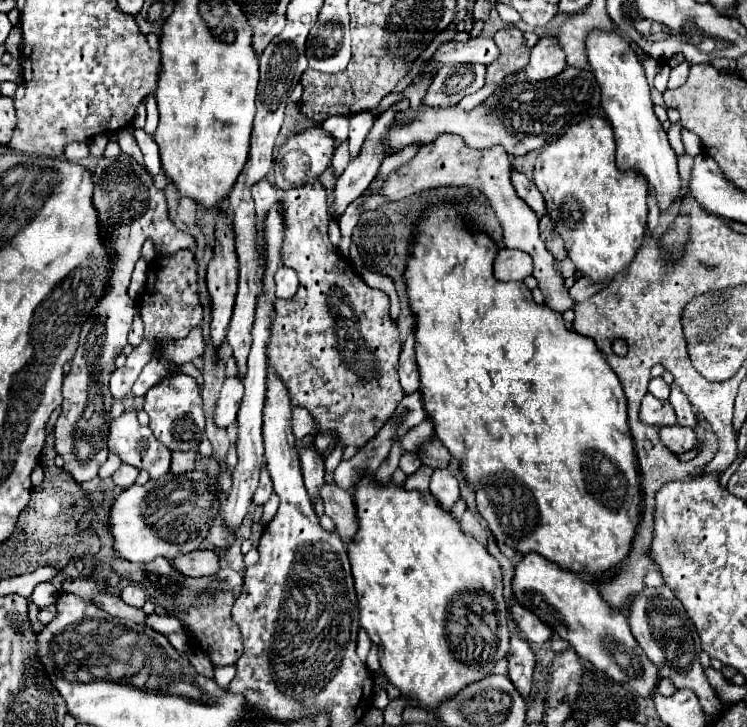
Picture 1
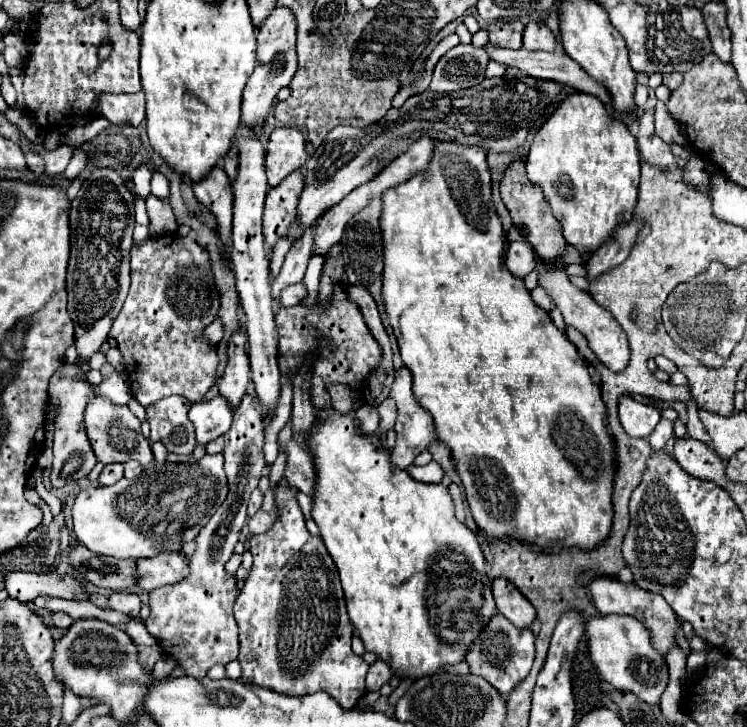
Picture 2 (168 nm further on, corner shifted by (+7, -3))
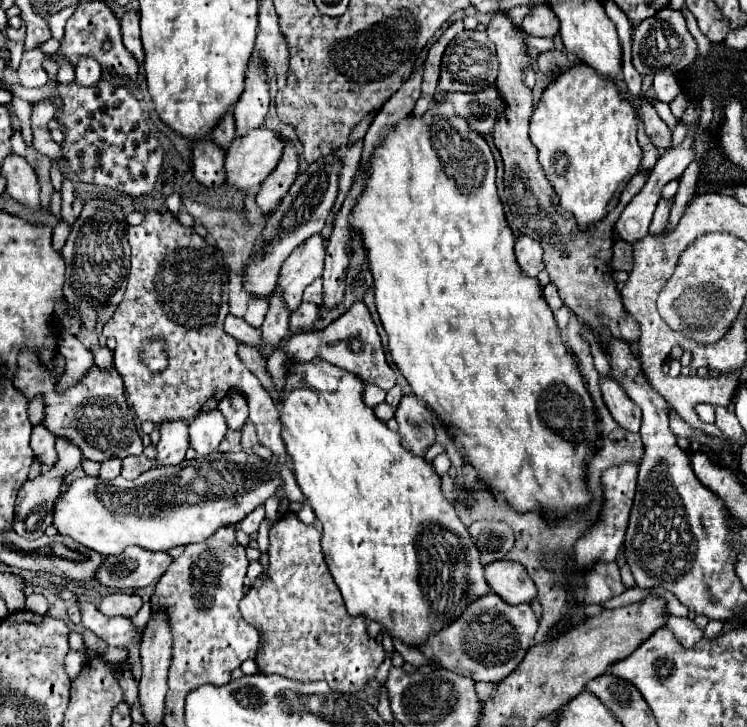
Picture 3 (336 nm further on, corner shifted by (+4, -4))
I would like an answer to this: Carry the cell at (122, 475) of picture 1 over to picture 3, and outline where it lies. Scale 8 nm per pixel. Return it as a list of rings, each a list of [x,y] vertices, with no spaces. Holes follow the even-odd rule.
[[[111,458],[111,460],[105,460],[101,462],[101,478],[103,480],[113,480],[121,474],[121,460],[119,458]]]

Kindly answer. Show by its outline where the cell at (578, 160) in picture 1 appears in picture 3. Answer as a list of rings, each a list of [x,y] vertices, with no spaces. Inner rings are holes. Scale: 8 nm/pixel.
[[[583,62],[561,70],[543,90],[529,120],[529,136],[539,150],[539,162],[561,200],[561,206],[575,214],[577,224],[583,230],[595,220],[607,216],[607,212],[615,206],[623,184],[627,184],[639,172],[641,148],[637,144],[637,114],[633,104],[621,96],[621,90],[611,82],[609,76],[597,74]]]

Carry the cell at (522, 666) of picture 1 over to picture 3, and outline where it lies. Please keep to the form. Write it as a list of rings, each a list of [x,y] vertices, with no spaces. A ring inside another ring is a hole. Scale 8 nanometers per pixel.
[[[489,590],[485,596],[473,600],[457,620],[439,632],[431,632],[427,642],[419,646],[425,658],[439,662],[441,668],[451,670],[473,680],[499,682],[519,666],[537,632],[537,618],[529,604],[507,604],[499,594]]]

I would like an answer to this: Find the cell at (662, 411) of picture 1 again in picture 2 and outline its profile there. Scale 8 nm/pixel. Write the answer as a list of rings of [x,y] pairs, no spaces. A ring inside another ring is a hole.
[[[630,395],[620,399],[620,423],[624,431],[632,437],[648,437],[660,421],[660,411],[652,405],[634,401]]]

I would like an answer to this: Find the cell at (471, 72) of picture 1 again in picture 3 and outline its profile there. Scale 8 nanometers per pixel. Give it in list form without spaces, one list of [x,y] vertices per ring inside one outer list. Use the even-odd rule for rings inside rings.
[[[463,30],[449,42],[443,52],[439,88],[445,92],[479,92],[495,82],[497,68],[499,64],[495,56],[495,46],[487,38],[487,34],[479,30]]]

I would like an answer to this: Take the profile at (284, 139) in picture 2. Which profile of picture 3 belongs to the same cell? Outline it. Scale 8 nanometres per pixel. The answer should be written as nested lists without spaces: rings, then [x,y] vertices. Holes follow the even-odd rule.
[[[263,126],[247,132],[245,136],[237,136],[225,152],[225,182],[239,190],[257,192],[259,184],[267,178],[267,174],[271,174],[271,170],[279,162],[279,156],[283,154],[283,144],[285,142],[279,138],[277,132]]]

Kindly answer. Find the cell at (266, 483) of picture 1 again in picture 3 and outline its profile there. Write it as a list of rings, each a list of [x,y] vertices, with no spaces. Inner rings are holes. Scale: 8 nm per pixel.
[[[257,508],[255,512],[251,512],[241,524],[239,524],[239,528],[245,532],[245,534],[257,534],[257,530],[259,530],[259,524],[263,522],[263,518],[265,518],[265,510],[263,508]]]

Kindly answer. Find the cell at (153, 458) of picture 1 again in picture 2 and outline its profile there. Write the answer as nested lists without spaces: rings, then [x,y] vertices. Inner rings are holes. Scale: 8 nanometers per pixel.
[[[100,395],[92,397],[86,411],[84,411],[86,431],[90,437],[90,443],[94,447],[94,453],[98,461],[104,465],[108,463],[126,463],[130,459],[136,459],[144,469],[148,469],[154,463],[154,453],[150,447],[150,441],[140,431],[138,417],[128,409],[128,405],[114,405],[108,399],[102,399]]]

